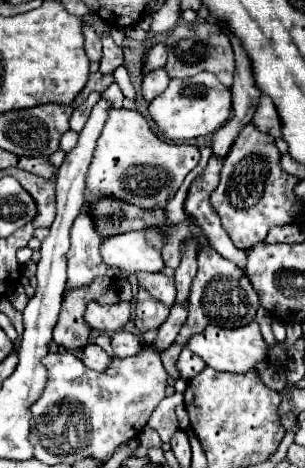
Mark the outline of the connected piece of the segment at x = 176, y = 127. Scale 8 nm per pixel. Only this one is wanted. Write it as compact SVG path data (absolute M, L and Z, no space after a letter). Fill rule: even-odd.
M199 72L191 78L171 80L167 90L149 102L149 114L155 120L163 138L171 142L187 142L191 138L207 136L219 130L231 110L231 92L211 74Z

